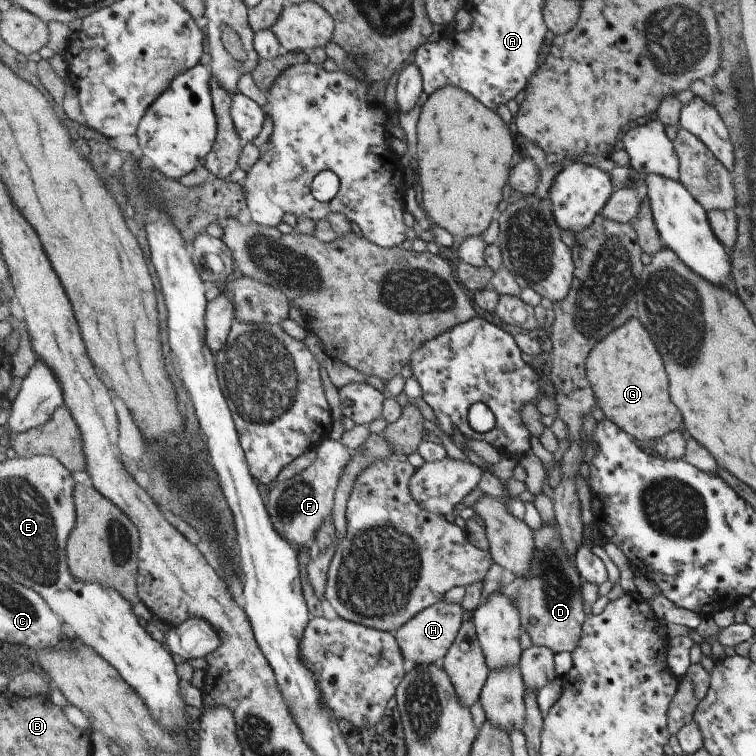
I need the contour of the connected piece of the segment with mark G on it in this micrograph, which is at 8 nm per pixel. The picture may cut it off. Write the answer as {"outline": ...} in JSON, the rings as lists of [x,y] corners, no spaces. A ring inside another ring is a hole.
{"outline":[[[636,316],[612,330],[607,338],[595,346],[586,362],[586,370],[606,419],[626,431],[631,438],[647,442],[668,432],[677,431],[677,426],[681,424],[681,416],[669,400],[671,374],[665,376],[667,358],[663,358],[663,350],[659,350],[655,334],[651,334],[647,326],[643,328],[643,322],[639,322]],[[667,378],[669,378],[669,394],[667,394]]]}

